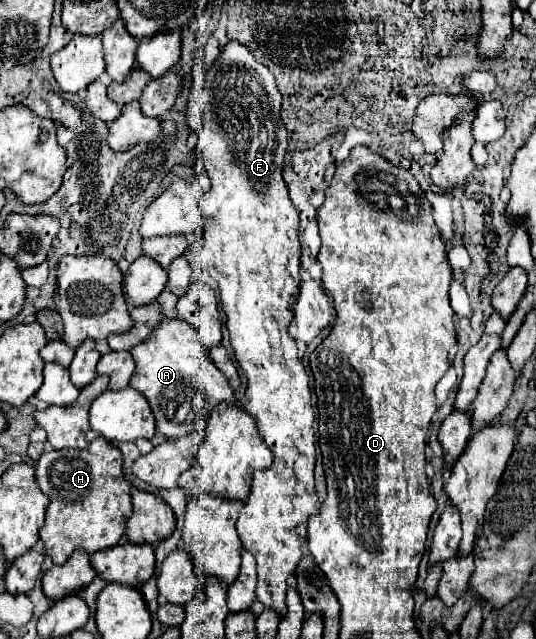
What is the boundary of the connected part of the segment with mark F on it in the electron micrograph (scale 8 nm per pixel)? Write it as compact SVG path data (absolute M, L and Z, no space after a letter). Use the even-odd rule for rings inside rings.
M203 37L197 45L197 53L195 53L195 67L193 67L193 85L191 85L191 93L189 93L189 115L187 115L187 123L189 127L197 133L199 137L199 143L194 148L194 152L197 153L197 159L199 163L203 165L203 169L207 171L209 179L211 179L211 191L201 199L201 211L203 211L203 243L201 243L201 249L199 249L199 261L201 261L201 267L205 267L205 271L219 283L219 295L221 295L221 303L223 303L223 311L227 315L227 329L229 329L229 335L231 335L231 345L235 349L235 357L239 361L239 365L243 367L245 375L247 375L247 391L245 391L245 397L247 397L247 411L251 415L255 415L257 419L257 425L259 425L259 433L261 437L265 439L267 447L271 449L273 453L273 465L263 469L261 473L253 473L253 481L251 481L251 491L249 491L249 497L247 497L247 505L245 509L241 511L239 519L237 519L237 533L241 537L241 543L243 547L255 557L257 561L257 597L261 599L261 603L269 609L275 609L279 615L285 615L285 591L287 591L287 579L295 573L295 567L303 555L303 549L301 545L307 541L307 519L309 515L313 515L317 511L317 495L315 495L315 478L314 478L314 467L315 467L315 445L316 435L313 429L315 422L314 408L311 403L311 393L309 393L309 379L307 379L307 371L299 359L299 351L297 351L297 343L295 339L289 337L287 333L287 327L289 327L289 321L291 321L291 307L295 305L295 299L297 299L297 293L299 293L299 283L301 283L301 277L299 277L299 255L301 255L301 245L299 245L299 235L297 235L297 229L299 229L299 215L289 199L289 193L287 193L287 185L283 181L283 159L285 159L285 151L287 151L287 129L281 121L281 115L279 115L279 109L281 109L281 93L279 89L275 87L275 81L273 81L273 75L271 71L261 65L259 61L255 61L255 57L251 55L251 51L247 51L247 47L243 47L241 43L235 43L235 41L229 41L227 47L221 51L219 59L213 63L213 67L209 71L203 69Z

